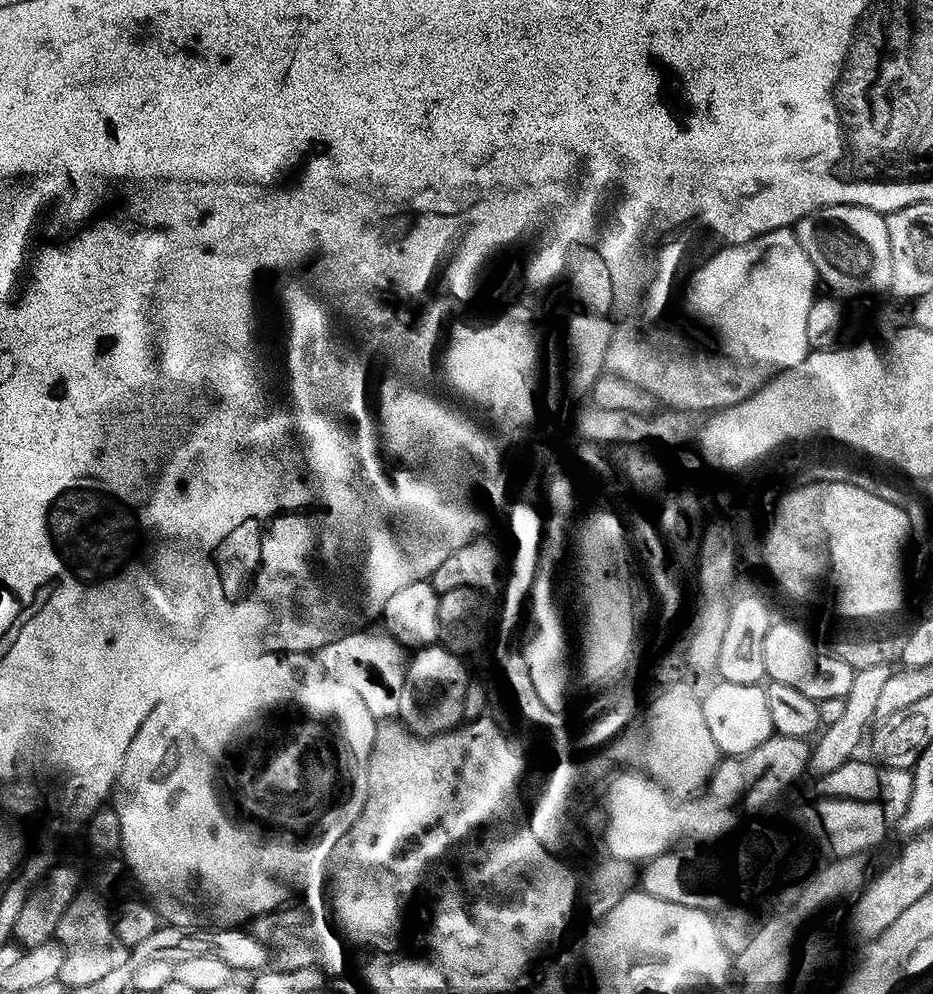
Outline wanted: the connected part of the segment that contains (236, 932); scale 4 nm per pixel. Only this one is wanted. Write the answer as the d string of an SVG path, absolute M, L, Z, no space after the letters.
M168 924L157 927L142 942L130 948L130 960L135 967L142 969L148 962L174 962L181 965L190 958L218 958L226 962L237 973L252 972L270 964L270 949L251 931L240 926L212 926L216 928L187 928L184 924Z

